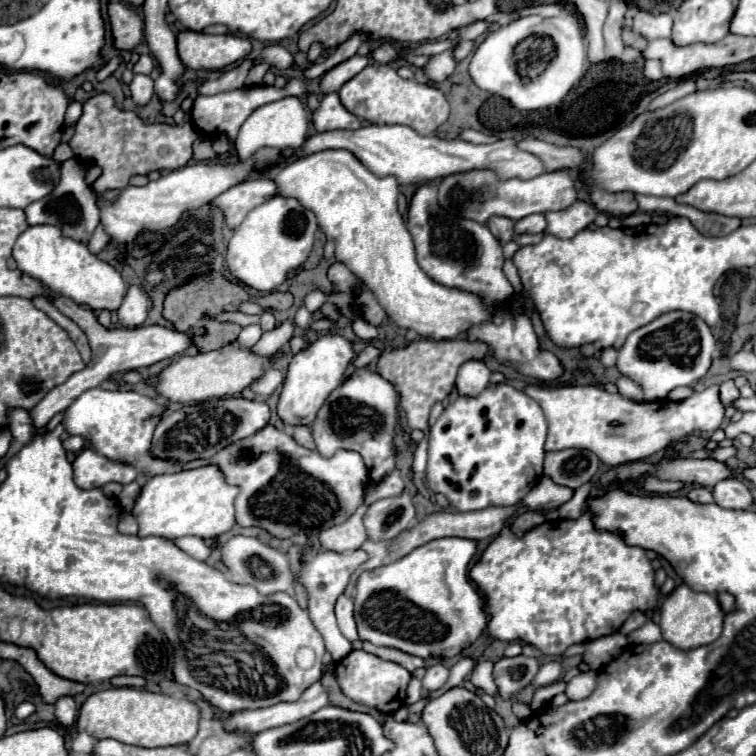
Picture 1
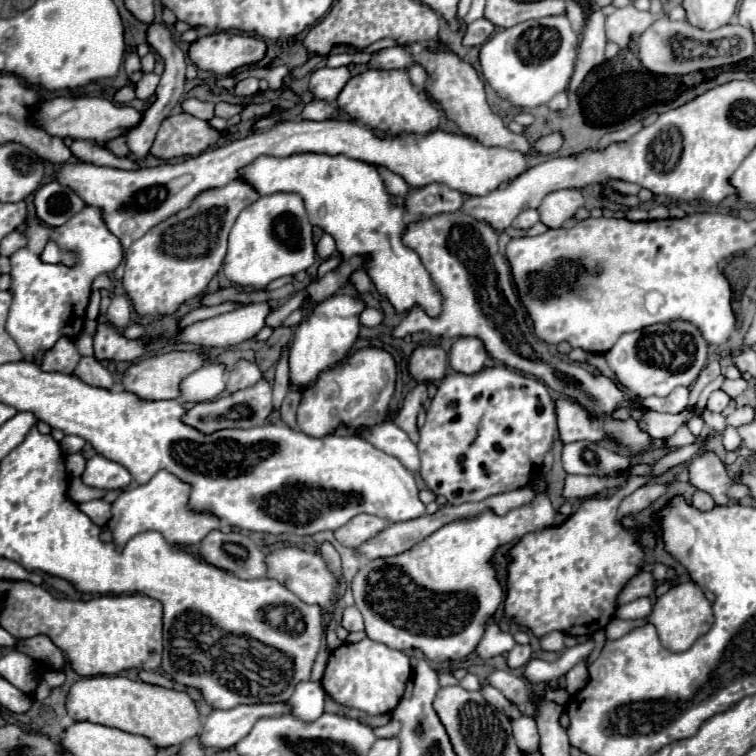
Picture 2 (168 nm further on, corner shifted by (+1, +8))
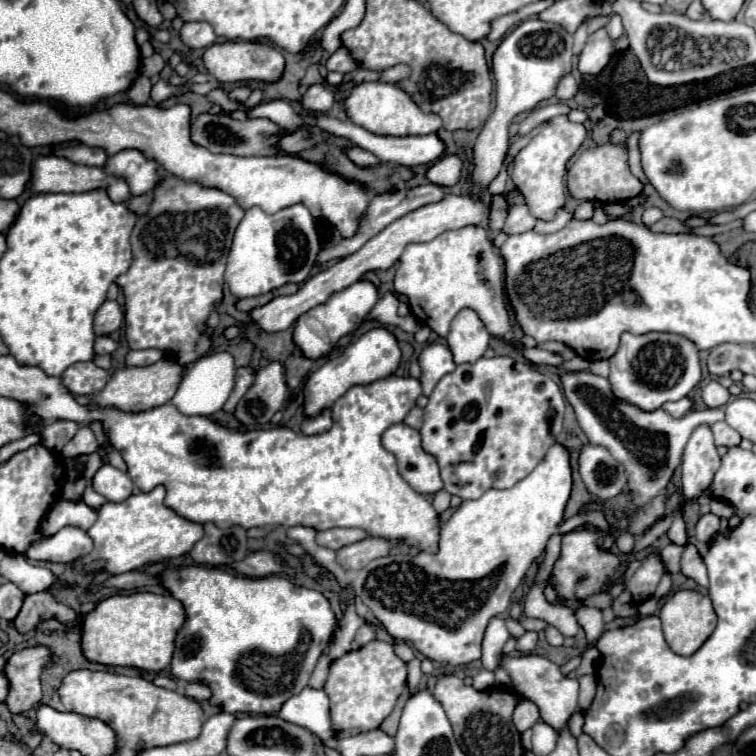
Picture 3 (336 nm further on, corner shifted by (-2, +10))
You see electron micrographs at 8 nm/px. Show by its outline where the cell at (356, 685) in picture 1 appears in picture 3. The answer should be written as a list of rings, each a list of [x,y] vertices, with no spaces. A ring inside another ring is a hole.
[[[372,640],[360,650],[348,652],[334,660],[324,692],[330,698],[330,718],[334,738],[342,740],[362,732],[376,730],[392,712],[402,688],[406,684],[406,662],[402,662],[388,642]]]

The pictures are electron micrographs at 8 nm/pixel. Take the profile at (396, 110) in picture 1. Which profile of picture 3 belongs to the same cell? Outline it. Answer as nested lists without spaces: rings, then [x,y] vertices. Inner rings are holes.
[[[364,82],[354,86],[344,108],[352,124],[362,124],[362,128],[378,136],[424,136],[438,132],[442,126],[442,120],[436,114],[424,114],[404,90],[384,82]]]

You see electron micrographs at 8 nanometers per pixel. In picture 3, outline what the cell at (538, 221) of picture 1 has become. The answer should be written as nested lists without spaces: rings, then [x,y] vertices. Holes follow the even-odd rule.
[[[518,204],[518,206],[510,208],[510,214],[506,218],[506,224],[504,224],[502,232],[506,232],[506,234],[520,234],[520,232],[532,230],[534,224],[536,224],[536,218],[528,212],[528,208],[524,204]]]

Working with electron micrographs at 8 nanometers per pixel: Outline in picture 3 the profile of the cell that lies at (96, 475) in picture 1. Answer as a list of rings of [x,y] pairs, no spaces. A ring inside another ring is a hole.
[[[104,464],[94,474],[92,484],[94,484],[94,490],[102,494],[108,502],[122,502],[134,492],[134,482],[130,480],[130,476],[110,464]]]

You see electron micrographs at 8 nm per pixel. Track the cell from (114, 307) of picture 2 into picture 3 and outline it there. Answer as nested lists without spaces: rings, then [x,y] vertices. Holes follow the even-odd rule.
[[[106,300],[94,316],[94,332],[96,332],[96,336],[108,336],[108,334],[116,332],[122,326],[122,322],[124,322],[124,314],[122,314],[118,302]]]

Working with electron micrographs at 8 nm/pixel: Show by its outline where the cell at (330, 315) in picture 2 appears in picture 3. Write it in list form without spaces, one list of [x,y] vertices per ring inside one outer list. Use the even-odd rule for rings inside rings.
[[[358,280],[354,284],[350,284],[348,288],[334,292],[328,302],[310,308],[308,312],[304,312],[294,326],[294,342],[296,346],[304,352],[304,356],[316,360],[322,358],[330,352],[330,348],[346,334],[354,332],[360,322],[364,320],[364,316],[374,308],[374,304],[378,302],[378,290],[370,280]]]

